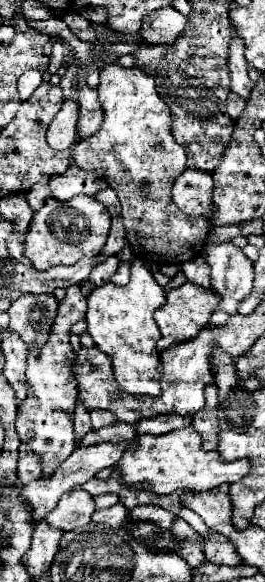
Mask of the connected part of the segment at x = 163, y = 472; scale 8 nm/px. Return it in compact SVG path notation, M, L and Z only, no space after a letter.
M193 427L169 431L165 435L139 435L135 447L127 447L117 463L121 471L121 483L133 491L151 491L157 495L167 495L177 489L189 491L209 491L221 483L241 481L249 473L247 461L221 463L215 451L201 449L201 435Z

